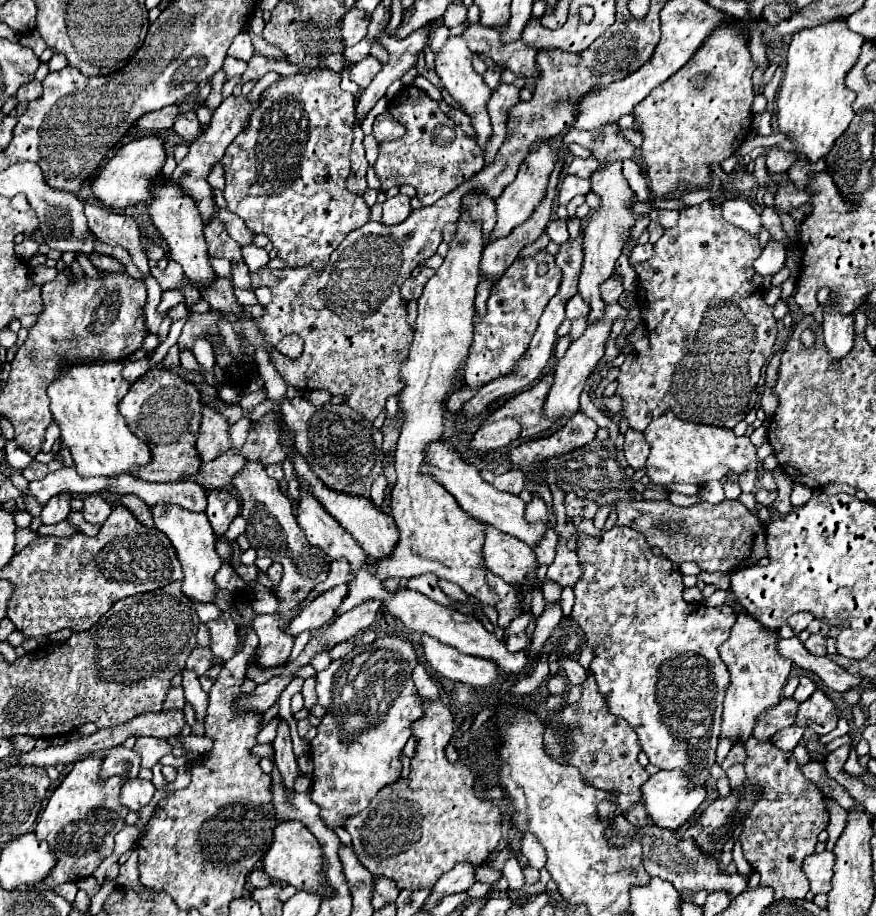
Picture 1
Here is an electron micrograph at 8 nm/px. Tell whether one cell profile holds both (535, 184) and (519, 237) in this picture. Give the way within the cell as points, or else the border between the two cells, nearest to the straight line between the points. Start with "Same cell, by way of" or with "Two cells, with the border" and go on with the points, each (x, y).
Two cells, with the border (492, 239), (498, 240), (508, 236), (513, 228), (531, 219), (533, 212), (539, 207), (539, 204), (543, 203), (547, 195), (549, 180), (556, 166)

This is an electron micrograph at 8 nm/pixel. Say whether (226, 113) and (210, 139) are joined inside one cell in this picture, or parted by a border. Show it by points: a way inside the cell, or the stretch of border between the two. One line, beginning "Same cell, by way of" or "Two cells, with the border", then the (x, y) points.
Same cell, by way of (221, 125)

